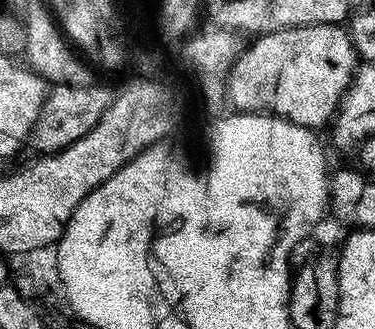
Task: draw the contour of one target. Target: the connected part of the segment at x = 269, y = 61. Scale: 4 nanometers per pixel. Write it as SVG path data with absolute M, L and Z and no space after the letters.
M320 24L306 28L288 28L282 32L267 32L256 37L253 45L246 47L229 71L227 100L241 114L279 116L304 128L321 130L336 116L349 85L359 67L359 53L353 46L350 33L336 24Z

